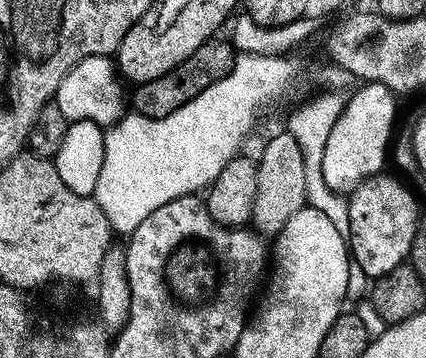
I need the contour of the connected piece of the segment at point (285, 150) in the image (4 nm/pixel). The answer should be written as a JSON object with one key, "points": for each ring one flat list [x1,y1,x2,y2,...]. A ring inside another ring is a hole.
{"points":[[288,132,277,134,261,150,261,158,256,159,259,184,255,187,255,208,251,226,256,233,262,236,276,236,299,212,306,206,306,165,303,164,302,149,298,141]]}

